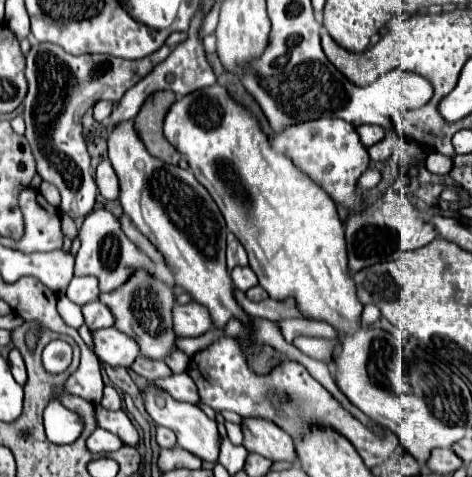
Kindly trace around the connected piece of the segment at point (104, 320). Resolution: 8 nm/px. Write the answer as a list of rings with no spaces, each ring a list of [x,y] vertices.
[[[90,302],[90,304],[82,306],[82,314],[84,314],[86,326],[92,332],[98,330],[98,328],[110,328],[110,326],[114,326],[114,314],[102,302]]]

